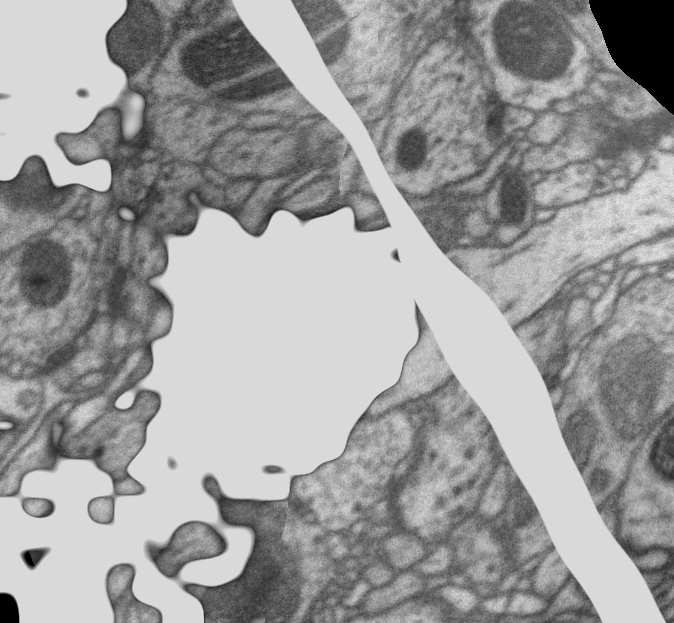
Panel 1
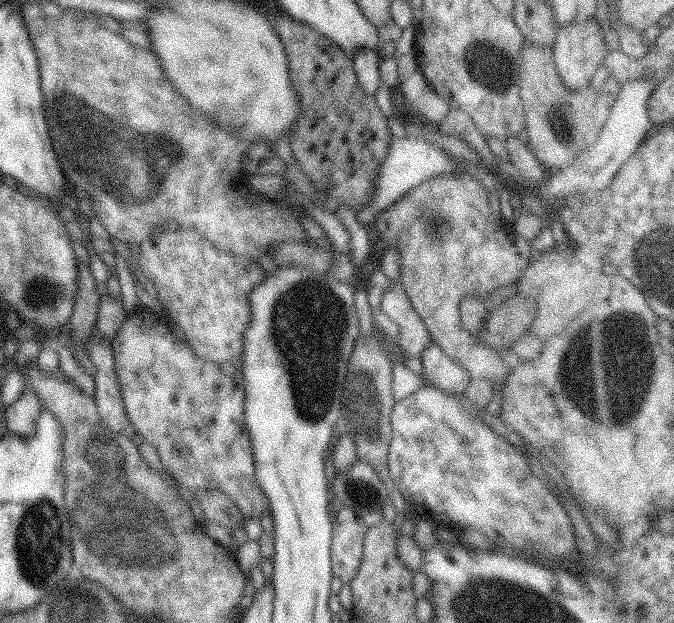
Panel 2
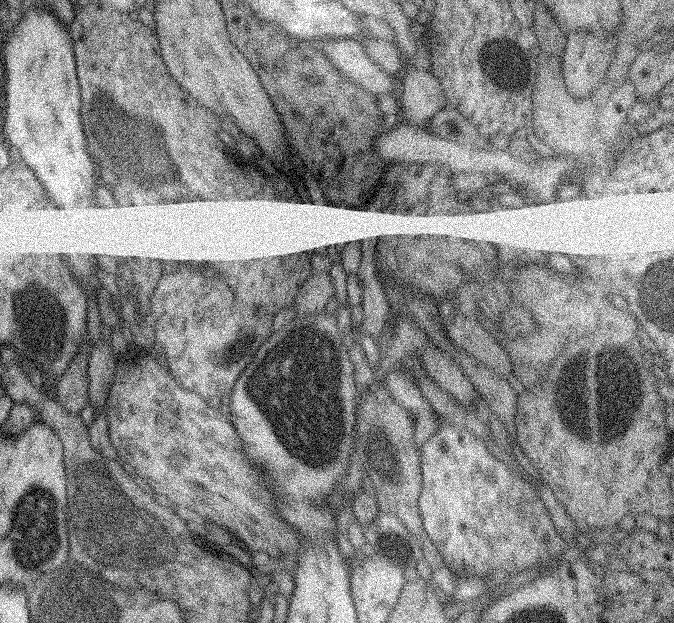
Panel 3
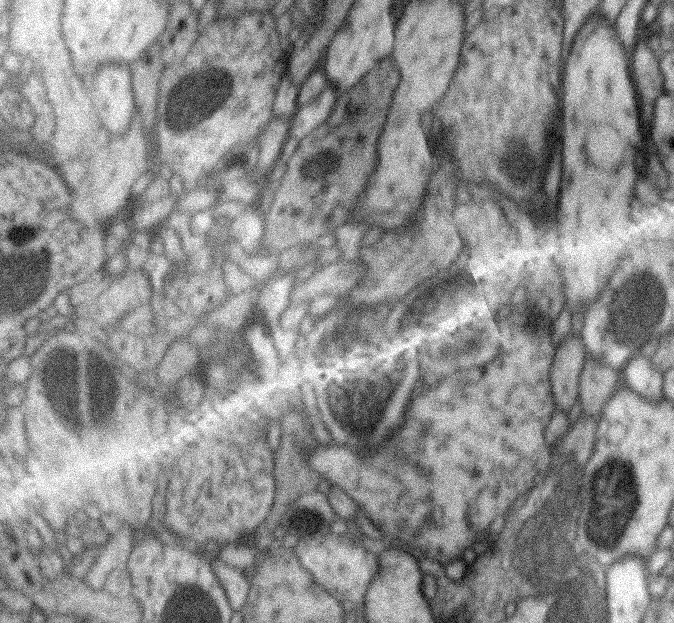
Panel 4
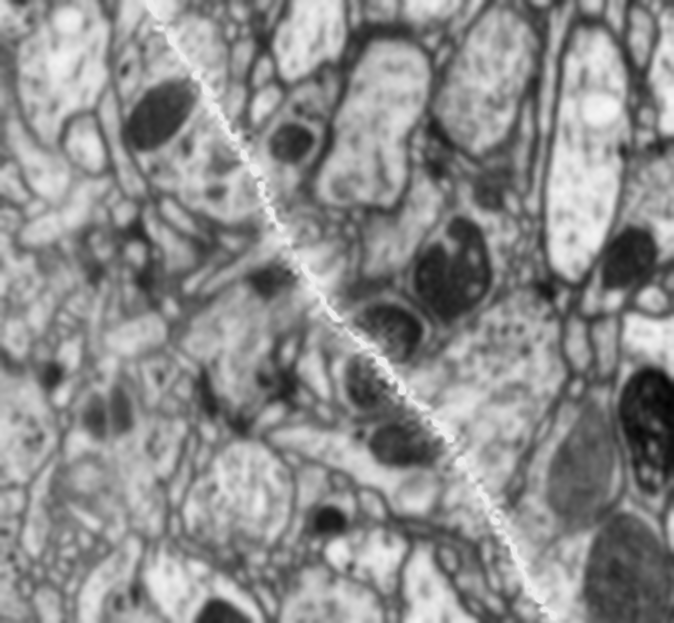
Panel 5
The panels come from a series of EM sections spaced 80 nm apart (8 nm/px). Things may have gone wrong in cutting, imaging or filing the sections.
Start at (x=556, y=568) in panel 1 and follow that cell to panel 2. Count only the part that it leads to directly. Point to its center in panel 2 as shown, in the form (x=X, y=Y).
(x=19, y=416)

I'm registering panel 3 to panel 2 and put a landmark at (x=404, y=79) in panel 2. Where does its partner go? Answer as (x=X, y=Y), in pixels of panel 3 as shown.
(x=408, y=68)

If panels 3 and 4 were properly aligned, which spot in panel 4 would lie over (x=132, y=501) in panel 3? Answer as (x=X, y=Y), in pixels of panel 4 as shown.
(x=535, y=513)

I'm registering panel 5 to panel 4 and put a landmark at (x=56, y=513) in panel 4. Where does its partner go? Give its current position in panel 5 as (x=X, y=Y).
(x=53, y=542)

